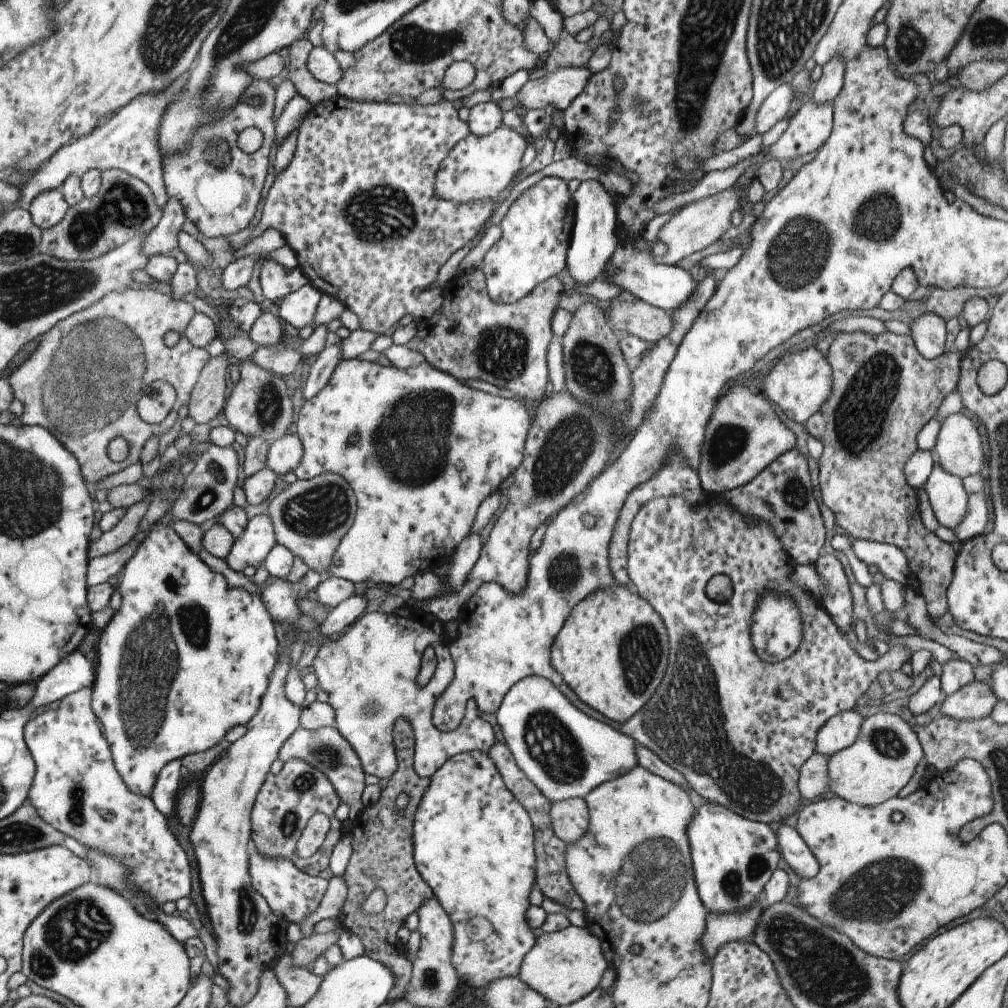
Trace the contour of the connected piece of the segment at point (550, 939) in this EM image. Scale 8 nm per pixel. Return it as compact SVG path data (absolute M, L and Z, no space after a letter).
M573 925L542 933L522 958L517 978L557 1007L571 1004L597 988L609 965L601 952L600 943L600 939L587 928Z

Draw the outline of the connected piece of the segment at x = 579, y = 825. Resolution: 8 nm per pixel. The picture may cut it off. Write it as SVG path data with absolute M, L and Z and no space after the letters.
M579 797L550 803L548 810L552 831L565 844L584 838L588 825L588 808Z

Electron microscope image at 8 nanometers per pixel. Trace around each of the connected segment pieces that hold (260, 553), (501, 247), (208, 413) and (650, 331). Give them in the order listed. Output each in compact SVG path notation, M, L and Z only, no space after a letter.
M261 515L253 516L245 524L243 534L234 539L224 562L235 572L241 572L247 566L257 569L275 544L273 526L269 518Z
M557 177L541 178L511 203L498 224L501 236L485 252L480 265L490 300L504 305L517 302L534 286L563 270L573 207L573 194L569 193L566 181Z
M221 352L219 356L210 357L189 394L187 416L195 424L208 423L215 419L223 409L226 398L225 372L228 370L228 355Z
M615 302L607 318L615 328L641 340L656 343L672 329L672 318L659 307L643 302Z

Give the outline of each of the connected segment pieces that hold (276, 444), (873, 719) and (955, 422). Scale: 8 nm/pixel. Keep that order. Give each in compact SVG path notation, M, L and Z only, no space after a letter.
M289 434L273 440L268 446L265 467L275 475L287 474L299 464L303 455L301 442Z
M889 712L867 714L853 744L828 758L828 790L854 805L870 807L896 796L923 757L914 728Z
M959 412L940 421L933 450L937 464L960 479L978 473L983 464L983 448L977 428Z

